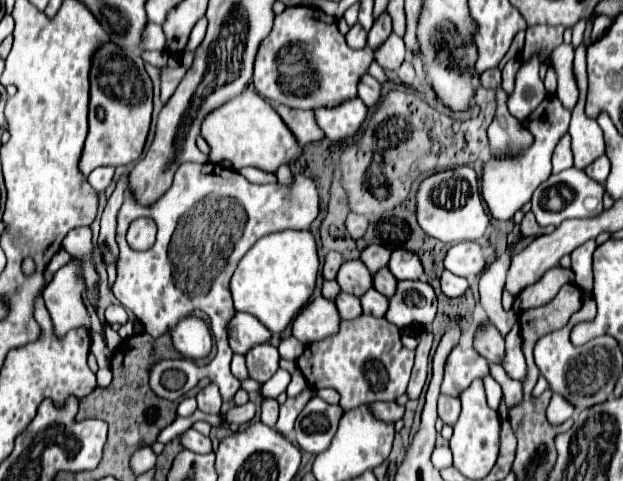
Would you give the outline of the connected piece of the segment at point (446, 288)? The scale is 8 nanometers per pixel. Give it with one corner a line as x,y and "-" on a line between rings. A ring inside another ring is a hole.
444,271
442,273
442,291
448,295
448,297
462,297
466,293
466,289
470,287
468,281
464,277
458,277
450,271

